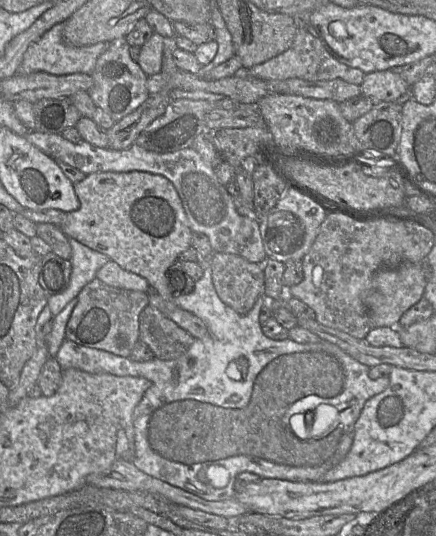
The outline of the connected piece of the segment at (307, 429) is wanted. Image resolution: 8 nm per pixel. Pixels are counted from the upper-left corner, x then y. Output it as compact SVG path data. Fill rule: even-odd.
M68 238L68 240L72 249L72 256L70 258L70 262L72 264L70 283L64 292L49 296L47 305L39 314L35 325L37 346L45 346L46 344L49 356L56 358L62 370L75 368L92 374L109 373L115 376L143 377L151 382L151 386L145 391L141 401L137 404L133 412L133 425L135 430L135 457L132 463L140 471L154 478L195 494L196 496L207 501L222 501L234 498L236 494L233 488L234 481L236 476L241 472L252 472L261 478L275 478L290 481L313 481L313 479L319 479L321 475L337 465L349 452L354 439L354 426L366 401L383 392L389 386L390 375L372 380L368 375L370 369L368 366L358 362L343 350L341 350L337 345L328 341L324 340L318 343L307 344L297 343L289 338L285 340L272 340L266 337L262 332L262 326L259 322L259 313L262 306L269 302L267 297L264 297L263 295L259 296L253 308L247 314L238 314L232 308L225 305L218 297L212 282L212 269L209 259L201 260L199 262L203 268L203 275L197 282L195 282L193 291L190 294L182 295L174 299L174 303L178 307L192 313L201 319L209 330L209 334L207 336L201 339L195 339L187 352L179 358L173 360L160 360L154 357L150 361L137 362L132 361L129 357L121 357L104 350L78 345L75 342L65 338L66 325L74 307L77 304L78 294L85 285L96 278L96 272L103 265L108 263L110 258L83 245L76 239ZM53 317L52 331L48 335L44 335L42 327Z

